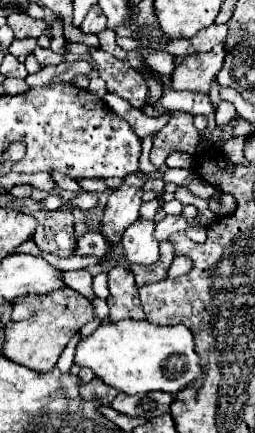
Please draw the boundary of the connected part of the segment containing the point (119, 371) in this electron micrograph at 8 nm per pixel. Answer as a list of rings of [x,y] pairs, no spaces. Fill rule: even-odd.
[[[136,319],[102,323],[92,335],[78,343],[74,363],[78,367],[92,369],[104,385],[126,395],[148,391],[166,391],[174,395],[188,383],[202,377],[198,355],[194,351],[194,337],[188,327],[162,327]]]

